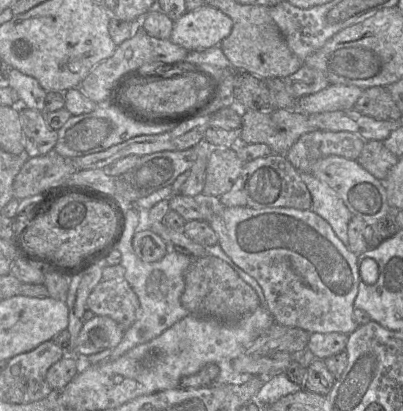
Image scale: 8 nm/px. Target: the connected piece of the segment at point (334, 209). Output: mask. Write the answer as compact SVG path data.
M311 173L299 175L311 194L311 210L330 224L336 236L348 248L348 224L353 217L352 213L335 190L326 183Z

